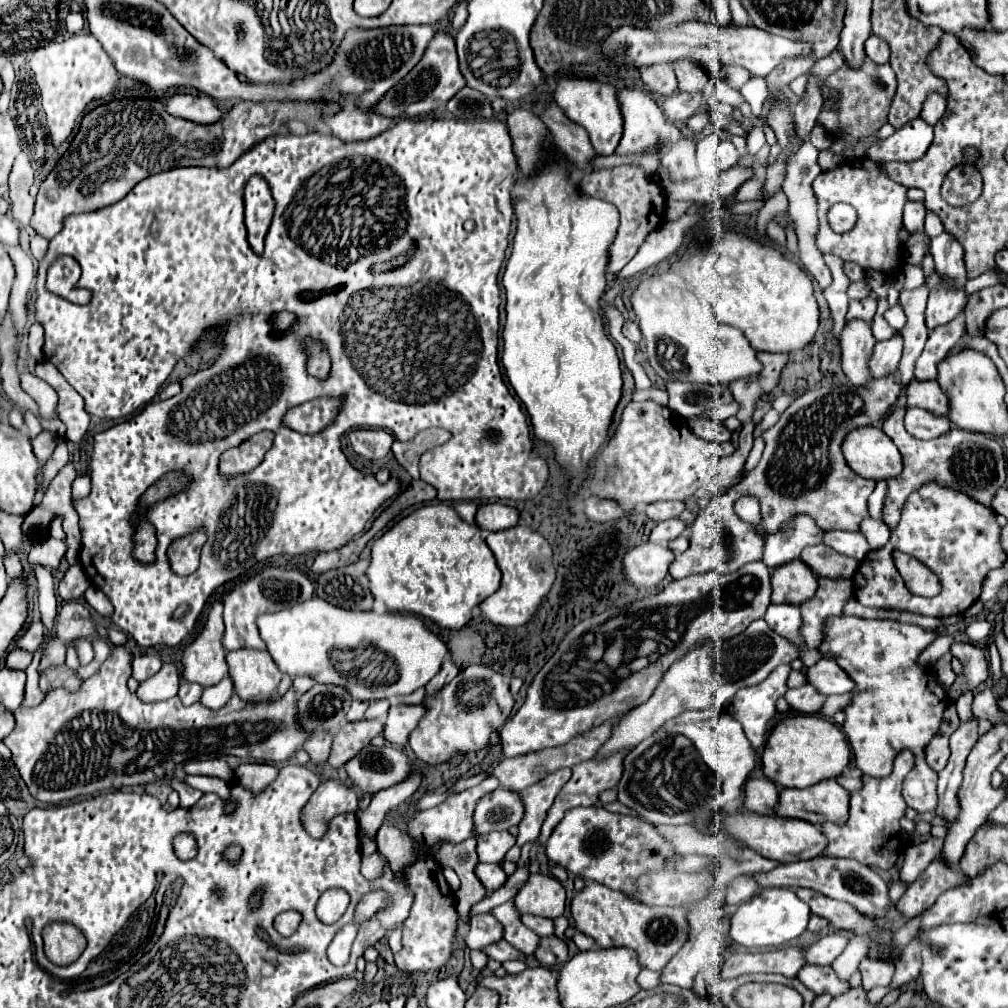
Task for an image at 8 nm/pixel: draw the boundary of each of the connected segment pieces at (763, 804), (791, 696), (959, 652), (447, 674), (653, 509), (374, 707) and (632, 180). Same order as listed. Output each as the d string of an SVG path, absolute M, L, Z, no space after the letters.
M752 778L746 784L744 806L760 816L774 816L778 804L778 788L768 778Z
M804 684L796 690L788 690L784 694L784 700L788 702L790 710L798 712L798 714L816 714L822 704L824 704L824 696L820 696L810 684Z
M954 642L950 646L950 654L956 656L964 664L964 676L956 678L956 682L950 688L952 696L958 696L958 694L968 692L968 690L974 690L974 688L978 688L978 684L982 684L988 678L986 652L982 648L978 648L976 644Z
M446 658L444 664L442 664L442 668L440 668L440 672L426 684L426 692L428 692L428 694L438 692L438 690L440 690L444 684L448 684L456 674L458 674L456 664L454 664L450 658Z
M666 500L666 502L656 502L656 504L648 504L646 506L646 516L654 522L664 522L664 520L670 520L670 518L678 518L684 510L684 502L672 502L672 500Z
M380 700L380 702L374 702L374 704L368 706L364 718L366 718L366 720L384 720L388 708L390 708L390 702L388 702L388 700L384 700L384 702L382 702L382 700Z
M618 166L618 168L610 168L610 170L596 170L586 174L580 180L580 190L592 198L600 198L600 200L608 200L610 204L614 204L620 212L620 228L618 228L618 236L610 248L610 266L608 272L620 272L638 252L638 248L642 246L642 242L646 240L646 236L656 230L660 226L662 220L658 220L660 212L664 214L664 204L666 204L666 194L658 182L656 176L652 176L650 172L646 172L646 168L642 166Z

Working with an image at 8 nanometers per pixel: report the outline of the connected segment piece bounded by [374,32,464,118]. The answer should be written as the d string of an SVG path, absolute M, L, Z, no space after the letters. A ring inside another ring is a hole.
M438 32L428 44L422 60L396 84L386 92L374 106L374 112L388 116L388 118L416 118L428 114L440 106L444 106L460 88L464 86L464 78L458 70L458 56L456 44L450 34Z

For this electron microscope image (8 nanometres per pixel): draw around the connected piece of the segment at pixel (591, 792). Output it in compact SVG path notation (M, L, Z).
M620 752L620 756L610 756L610 758L602 760L602 762L588 760L588 762L578 764L578 766L572 768L572 772L574 772L572 778L564 784L564 788L562 788L560 794L556 796L556 800L554 800L552 808L548 810L548 816L546 816L544 824L542 824L542 830L540 830L540 836L538 836L540 846L546 846L546 842L548 842L550 834L552 834L554 826L564 818L564 814L566 814L570 808L580 806L580 804L582 804L582 806L592 806L592 804L598 800L598 794L600 794L602 790L612 788L612 786L618 784L620 776L622 776L622 756L626 756L626 754L628 754L628 752Z

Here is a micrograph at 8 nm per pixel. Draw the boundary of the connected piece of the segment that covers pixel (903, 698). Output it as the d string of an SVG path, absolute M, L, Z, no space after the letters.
M830 616L824 620L824 640L818 646L818 652L824 658L836 660L836 664L848 672L852 682L856 684L852 690L852 700L844 708L846 720L842 724L842 730L848 738L848 744L854 752L854 762L860 768L864 776L872 778L884 778L892 772L894 758L902 750L910 750L916 758L914 768L908 772L908 776L902 782L902 796L910 808L914 808L918 814L932 812L938 804L936 796L936 772L926 764L924 760L924 744L932 740L932 734L936 734L936 728L940 726L940 714L946 708L946 690L938 682L936 674L930 670L930 682L928 682L928 668L920 666L916 660L922 654L926 646L930 646L936 640L936 630L910 626L894 620L866 620L856 616Z

